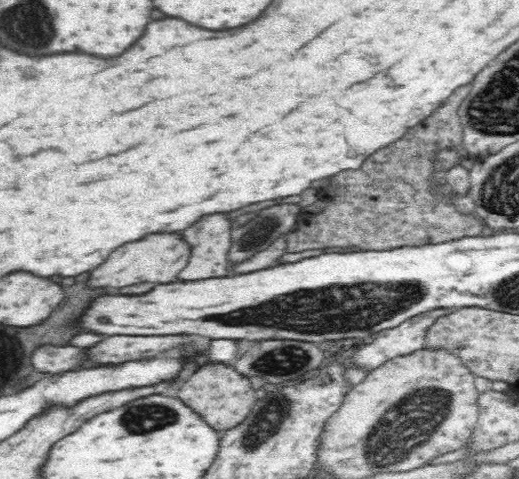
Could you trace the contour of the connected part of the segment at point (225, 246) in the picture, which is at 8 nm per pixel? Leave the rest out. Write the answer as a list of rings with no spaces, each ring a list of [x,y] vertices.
[[[212,215],[208,221],[198,221],[190,229],[182,231],[182,239],[190,245],[190,259],[188,267],[184,267],[178,275],[182,281],[198,281],[206,277],[227,277],[230,267],[228,266],[228,249],[230,248],[230,225],[224,215]]]

